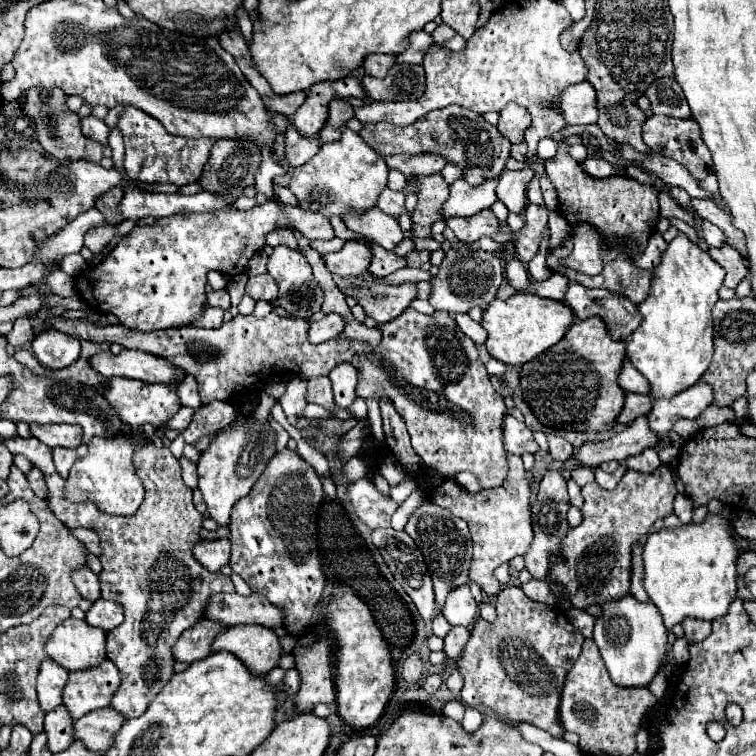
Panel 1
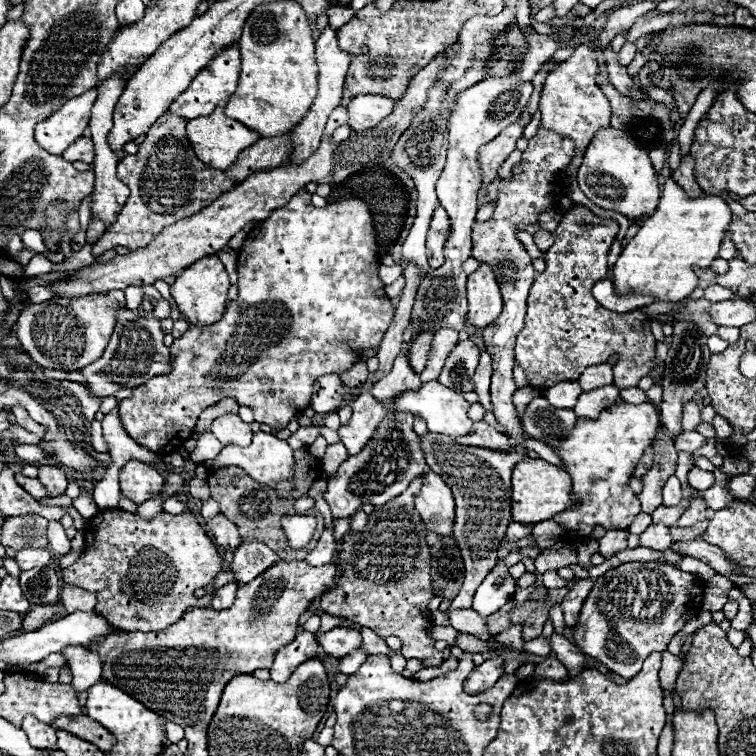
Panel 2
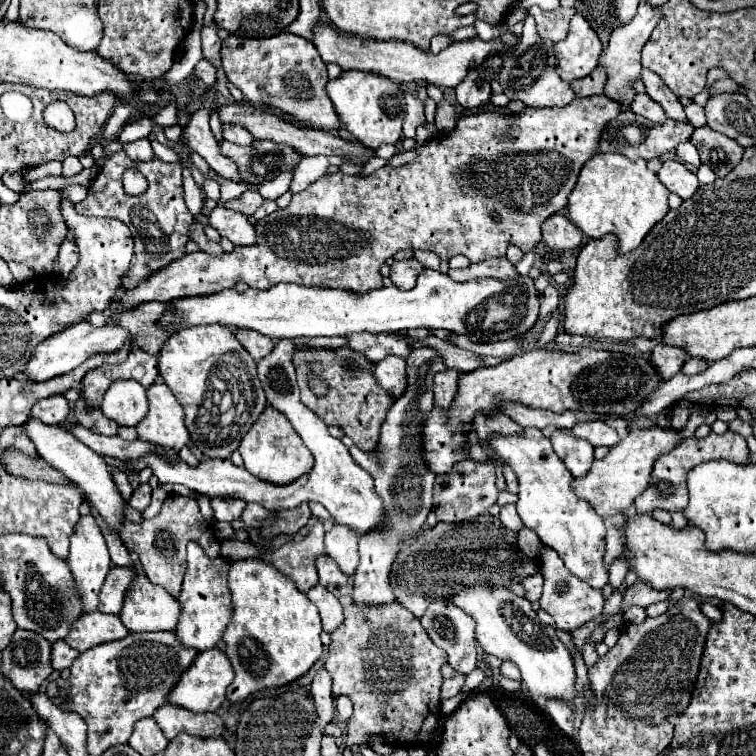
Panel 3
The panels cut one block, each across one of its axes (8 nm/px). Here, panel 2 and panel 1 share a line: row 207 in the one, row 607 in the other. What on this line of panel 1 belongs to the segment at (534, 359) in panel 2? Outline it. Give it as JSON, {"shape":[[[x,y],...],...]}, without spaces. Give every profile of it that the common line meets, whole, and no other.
{"shape":[[[664,464],[652,474],[626,470],[614,490],[602,490],[596,482],[582,488],[584,522],[570,528],[562,544],[562,560],[554,562],[550,572],[554,580],[566,586],[574,608],[584,610],[590,604],[602,604],[630,592],[632,544],[642,542],[652,524],[672,512],[676,492],[676,474]]]}

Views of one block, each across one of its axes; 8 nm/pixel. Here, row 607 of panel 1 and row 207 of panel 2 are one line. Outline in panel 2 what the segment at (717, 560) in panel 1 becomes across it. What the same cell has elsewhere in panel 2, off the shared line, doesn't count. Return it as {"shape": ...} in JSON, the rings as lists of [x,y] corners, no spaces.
{"shape":[[[666,178],[656,210],[642,222],[638,234],[624,246],[614,264],[614,286],[618,294],[636,290],[664,302],[678,302],[698,286],[692,266],[708,268],[716,258],[730,226],[728,202],[716,194],[690,198],[672,178]]]}

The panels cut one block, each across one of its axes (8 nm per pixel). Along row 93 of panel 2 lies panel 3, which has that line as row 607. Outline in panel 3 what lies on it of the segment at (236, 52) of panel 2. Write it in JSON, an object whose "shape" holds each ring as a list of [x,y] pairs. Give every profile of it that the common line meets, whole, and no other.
{"shape":[[[198,542],[188,544],[188,568],[184,574],[182,592],[178,596],[178,600],[182,604],[182,616],[176,626],[178,640],[184,642],[186,646],[202,652],[202,650],[214,648],[222,640],[222,634],[224,634],[226,626],[230,624],[232,610],[234,610],[232,596],[230,596],[228,582],[226,582],[228,568],[230,568],[228,558],[224,558],[224,556],[208,558]]]}

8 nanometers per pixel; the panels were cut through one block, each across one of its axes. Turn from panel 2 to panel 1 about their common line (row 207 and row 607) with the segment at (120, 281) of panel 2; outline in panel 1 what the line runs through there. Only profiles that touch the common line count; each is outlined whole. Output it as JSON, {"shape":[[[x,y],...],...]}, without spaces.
{"shape":[[[238,592],[216,594],[214,598],[210,598],[204,616],[210,620],[218,620],[226,626],[234,624],[260,624],[268,628],[284,626],[284,610],[268,602],[266,596],[258,592],[252,592],[246,598],[240,596]]]}

